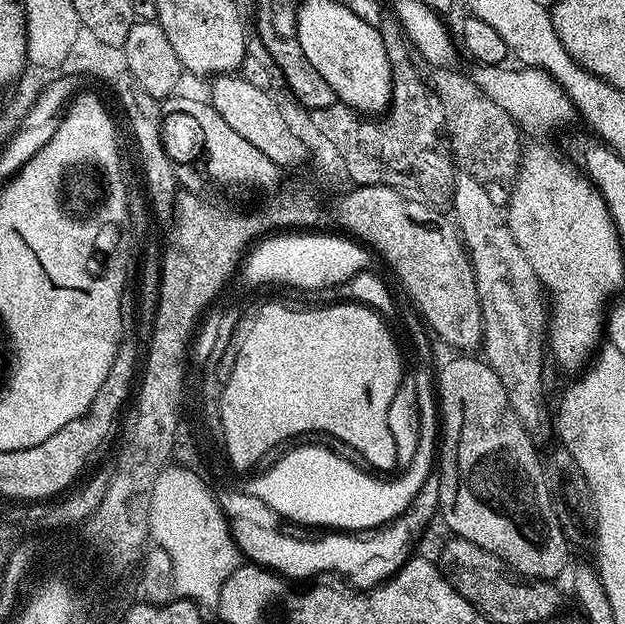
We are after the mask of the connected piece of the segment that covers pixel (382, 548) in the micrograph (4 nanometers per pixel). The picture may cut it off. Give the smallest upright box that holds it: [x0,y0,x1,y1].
[222,471,440,591]

